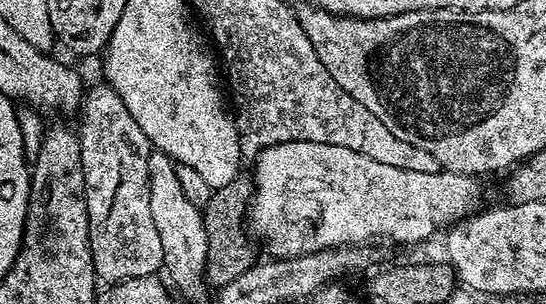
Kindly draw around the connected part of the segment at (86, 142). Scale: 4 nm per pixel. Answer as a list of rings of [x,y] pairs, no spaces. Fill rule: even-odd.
[[[106,84],[92,90],[90,87],[84,93],[77,117],[85,180],[83,196],[87,199],[91,263],[95,265],[96,279],[110,284],[158,275],[163,264],[161,236],[157,236],[153,212],[149,212],[151,173],[147,167],[147,154],[139,151],[131,139],[140,137],[135,121],[123,101]]]

